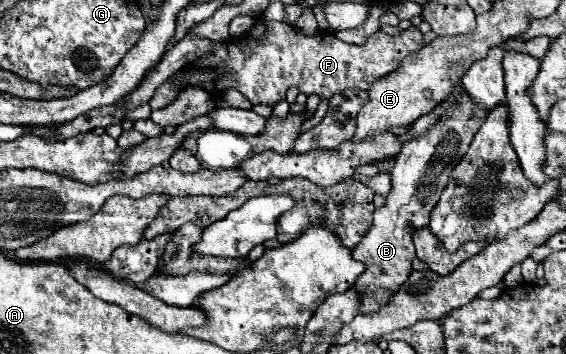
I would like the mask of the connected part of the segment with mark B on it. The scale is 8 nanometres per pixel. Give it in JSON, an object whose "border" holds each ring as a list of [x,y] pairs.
{"border":[[[463,92],[459,94],[459,98],[455,98],[455,106],[449,108],[437,124],[433,124],[425,134],[419,134],[417,138],[403,144],[403,150],[399,152],[399,158],[395,158],[395,166],[391,170],[393,188],[387,194],[385,204],[375,210],[373,224],[363,240],[353,248],[353,258],[365,264],[365,272],[353,286],[361,294],[359,314],[375,314],[375,310],[379,310],[379,304],[387,304],[391,300],[389,296],[397,292],[397,286],[401,286],[409,278],[413,270],[411,262],[415,258],[411,238],[415,230],[429,224],[429,214],[437,204],[439,194],[447,186],[451,170],[467,152],[475,132],[481,128],[487,114],[489,110],[479,108],[471,100],[471,96]]]}

